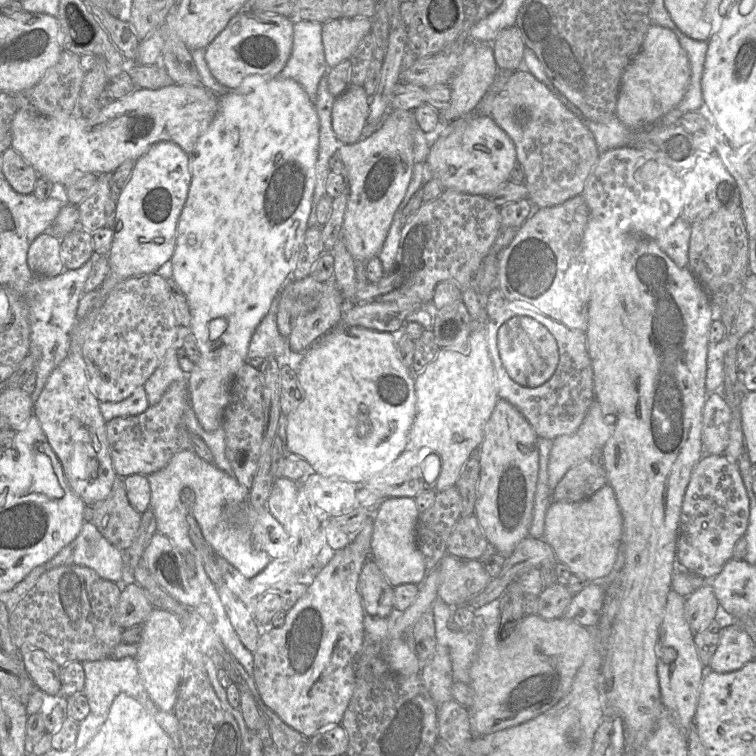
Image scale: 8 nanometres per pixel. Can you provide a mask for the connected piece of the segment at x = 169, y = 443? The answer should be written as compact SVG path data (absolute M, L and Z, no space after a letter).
M185 381L173 382L160 402L137 416L117 417L107 422L106 437L112 465L119 478L132 475L149 476L163 469L180 450L179 425L190 405L188 385Z

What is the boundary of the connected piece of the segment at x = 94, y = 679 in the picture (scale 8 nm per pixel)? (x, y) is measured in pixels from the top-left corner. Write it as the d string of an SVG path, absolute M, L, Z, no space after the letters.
M106 658L98 661L83 662L81 664L85 672L85 688L83 693L88 700L90 711L93 714L107 717L115 698L120 694L127 694L136 699L149 713L154 716L162 729L173 741L177 753L178 750L181 750L177 731L177 720L173 710L163 711L153 703L144 687L138 671L137 662L134 658L122 660Z

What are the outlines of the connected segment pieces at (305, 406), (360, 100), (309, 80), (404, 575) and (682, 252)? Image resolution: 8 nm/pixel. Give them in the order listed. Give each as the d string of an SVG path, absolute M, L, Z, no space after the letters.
M361 327L334 328L316 346L311 347L302 356L300 375L305 398L296 413L288 419L288 449L291 453L307 461L318 475L331 481L343 481L357 486L362 485L371 476L386 467L404 449L407 434L416 414L416 375L400 360L397 350L397 336L395 334Z
M349 85L335 99L332 107L332 127L344 144L358 142L366 128L370 112L370 97L363 86Z
M315 21L293 22L292 53L279 77L297 82L315 104L318 84L329 70L322 42L323 24Z
M380 495L372 508L370 554L392 586L419 584L426 576L424 558L416 542L418 512L414 499L409 495Z
M679 216L673 223L658 233L656 241L679 267L687 267L689 237L689 224Z

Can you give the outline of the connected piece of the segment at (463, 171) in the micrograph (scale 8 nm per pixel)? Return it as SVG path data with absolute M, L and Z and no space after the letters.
M472 114L470 117L461 119L466 119L466 121L461 123L460 127L448 135L438 135L433 139L426 164L431 176L440 180L446 189L489 197L490 194L510 181L511 172L517 163L516 147L510 137L490 116Z

